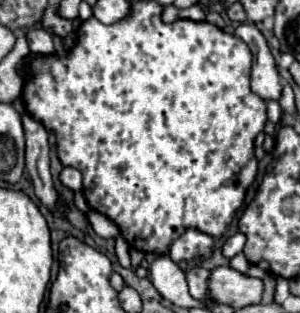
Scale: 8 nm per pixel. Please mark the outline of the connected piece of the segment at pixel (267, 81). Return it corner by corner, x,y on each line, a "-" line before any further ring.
244,22
236,28
236,36
240,36
252,56
252,92
258,94
262,100
278,100
280,92
282,92
282,84
280,84
280,74
276,70
276,62
274,56
266,44
266,38
262,36
262,32
258,30
256,24

